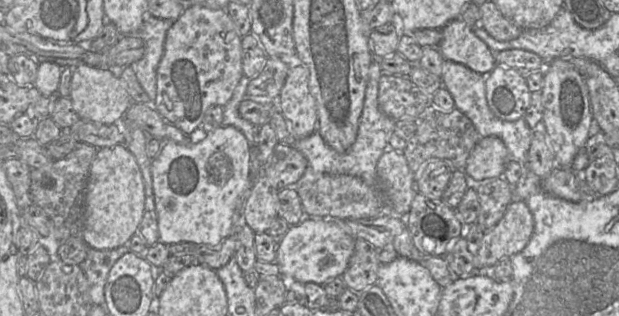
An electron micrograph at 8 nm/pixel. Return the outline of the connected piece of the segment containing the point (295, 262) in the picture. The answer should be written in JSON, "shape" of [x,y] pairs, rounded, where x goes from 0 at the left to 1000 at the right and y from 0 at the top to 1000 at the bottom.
{"shape":[[[491,687],[480,712],[468,715],[447,775],[444,832],[456,877],[470,877],[489,899],[506,892],[520,902],[532,883],[551,877],[557,861],[572,794],[574,759],[575,753],[559,737],[540,693]]]}

